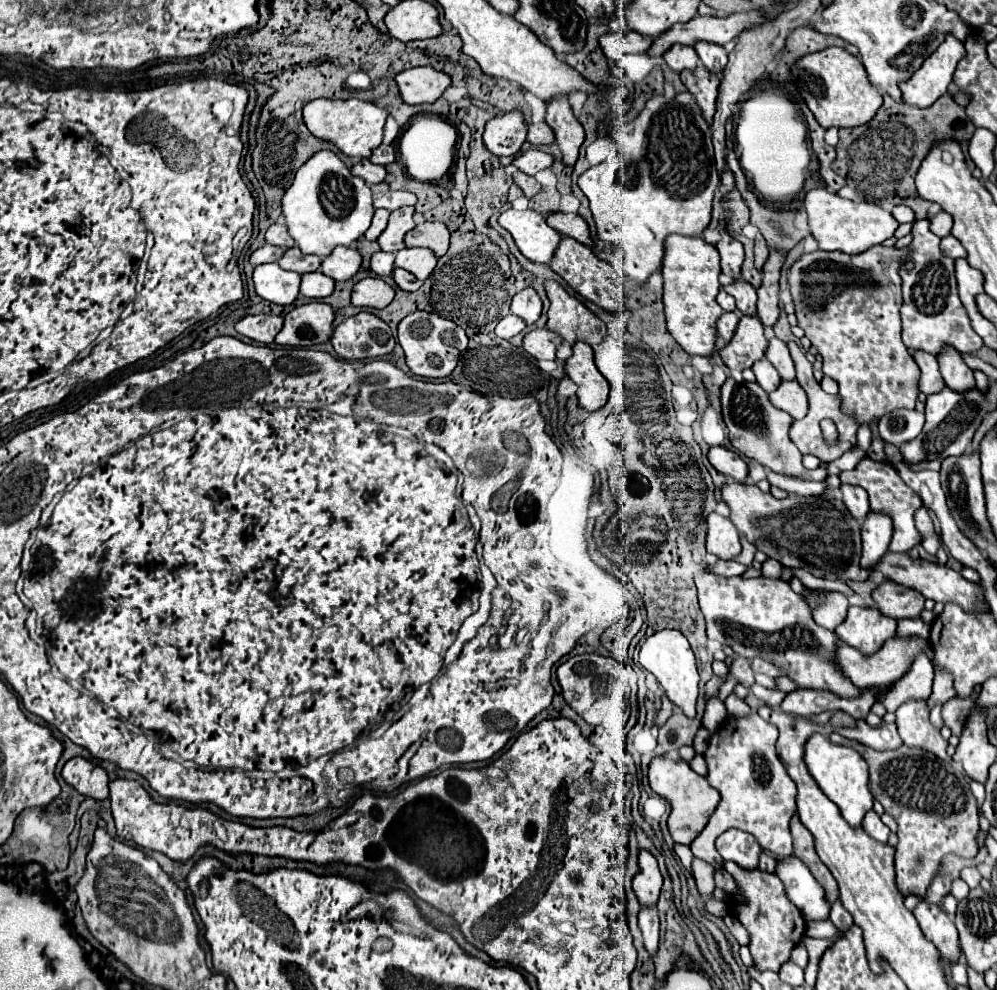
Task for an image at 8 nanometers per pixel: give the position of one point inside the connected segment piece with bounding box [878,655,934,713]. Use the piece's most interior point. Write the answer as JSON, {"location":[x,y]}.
{"location":[917,684]}

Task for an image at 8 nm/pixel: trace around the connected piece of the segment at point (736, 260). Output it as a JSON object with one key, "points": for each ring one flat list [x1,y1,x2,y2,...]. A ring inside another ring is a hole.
{"points":[[722,225,722,231,720,233,722,233,722,239,718,241,716,249,720,251,722,273,726,273,732,279,736,279,736,277,740,277,740,265,744,261,742,243,730,235,730,231,726,229,726,225]]}

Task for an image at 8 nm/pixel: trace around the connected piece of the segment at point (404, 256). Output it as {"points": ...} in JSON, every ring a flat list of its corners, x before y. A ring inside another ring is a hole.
{"points":[[402,249,396,255,396,267,402,267,424,281,436,267,436,255,432,255,430,249]]}

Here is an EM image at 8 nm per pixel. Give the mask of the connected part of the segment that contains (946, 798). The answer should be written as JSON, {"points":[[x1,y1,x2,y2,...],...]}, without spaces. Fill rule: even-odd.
{"points":[[830,733,828,737,836,745,856,749,866,759,870,767,870,793,898,823,898,845,894,861,896,885,904,897,916,895,924,899,926,889,942,867,944,855,952,853,964,859,976,857,976,831,980,829,978,807,964,773,956,765,946,763,932,753,910,749,906,745,894,751,874,751,838,733],[950,829,954,829,954,833,950,833]]}

